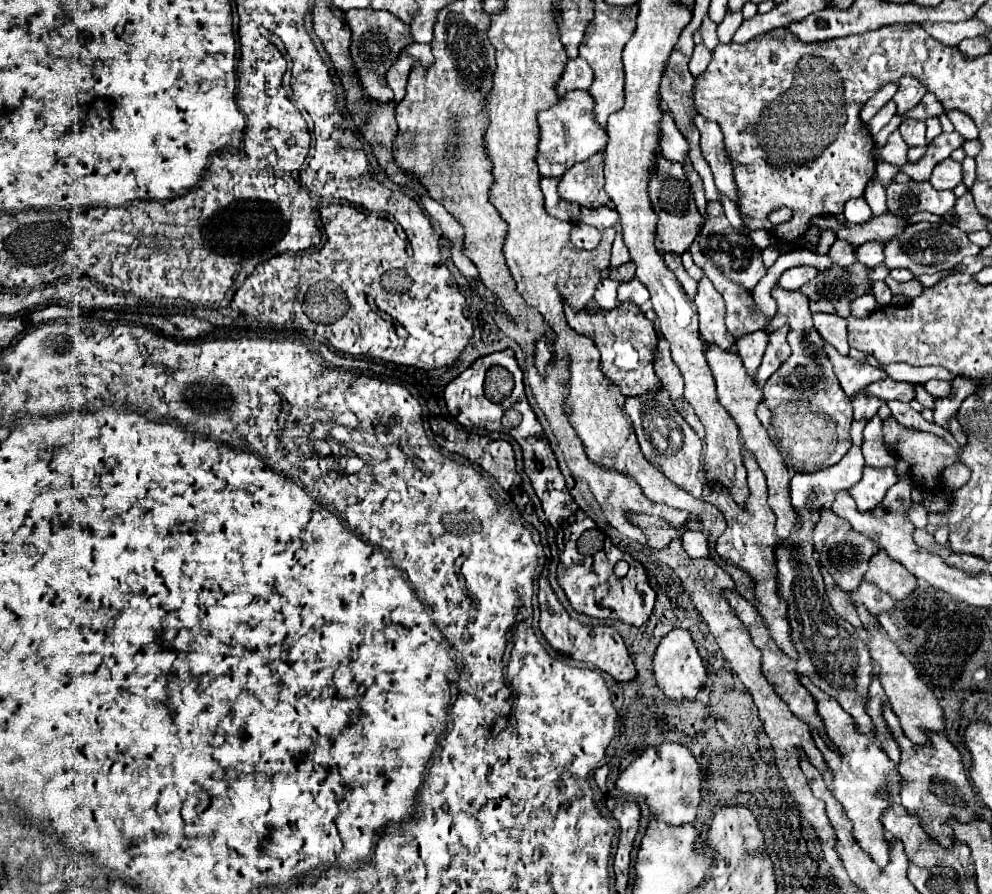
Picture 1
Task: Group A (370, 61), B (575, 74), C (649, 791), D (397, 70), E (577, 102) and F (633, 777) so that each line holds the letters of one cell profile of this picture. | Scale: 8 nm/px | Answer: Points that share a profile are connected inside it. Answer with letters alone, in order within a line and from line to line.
A
B
C F
D
E

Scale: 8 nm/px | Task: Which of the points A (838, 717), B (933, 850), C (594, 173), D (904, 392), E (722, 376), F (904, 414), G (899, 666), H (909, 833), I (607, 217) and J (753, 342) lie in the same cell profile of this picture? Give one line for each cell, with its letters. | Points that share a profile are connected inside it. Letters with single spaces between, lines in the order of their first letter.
A
B H
C
D
E
F
G
I
J

